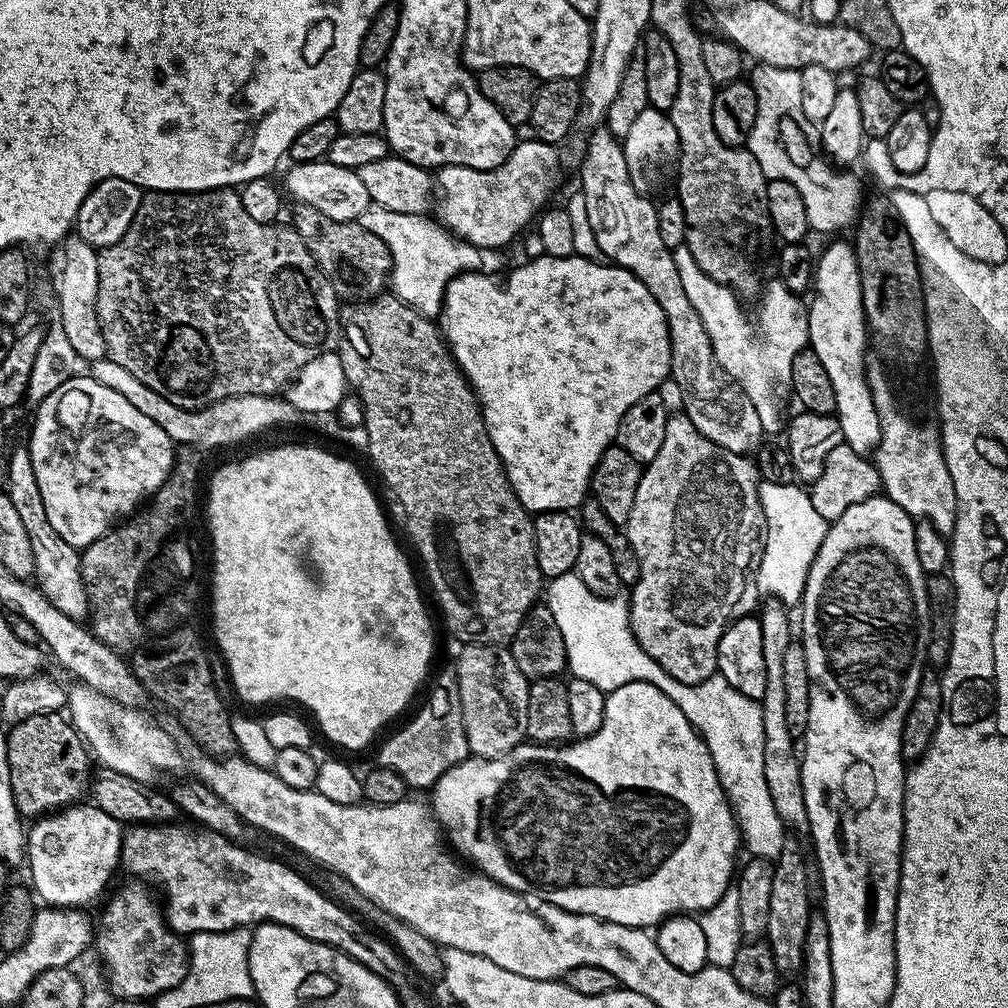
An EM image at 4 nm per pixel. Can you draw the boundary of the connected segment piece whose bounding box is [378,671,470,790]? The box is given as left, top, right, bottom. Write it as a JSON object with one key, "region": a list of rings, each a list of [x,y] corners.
{"region":[[[444,672],[436,680],[436,689],[420,708],[420,713],[405,728],[400,728],[380,748],[379,767],[389,768],[407,782],[409,789],[431,790],[455,764],[469,759],[466,730],[460,709],[460,691],[455,675]]]}

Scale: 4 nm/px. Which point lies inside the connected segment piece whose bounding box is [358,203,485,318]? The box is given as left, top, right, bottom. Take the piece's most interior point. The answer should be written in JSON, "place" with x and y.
{"place":[425,257]}

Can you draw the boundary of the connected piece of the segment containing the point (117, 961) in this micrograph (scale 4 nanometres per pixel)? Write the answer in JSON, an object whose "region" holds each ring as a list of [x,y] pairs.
{"region":[[[135,878],[127,881],[108,902],[98,927],[94,932],[94,948],[100,951],[104,972],[109,976],[108,984],[116,991],[117,997],[125,1000],[151,1001],[164,992],[174,990],[188,973],[188,946],[185,937],[170,927],[164,919],[164,910],[157,893],[145,881]]]}

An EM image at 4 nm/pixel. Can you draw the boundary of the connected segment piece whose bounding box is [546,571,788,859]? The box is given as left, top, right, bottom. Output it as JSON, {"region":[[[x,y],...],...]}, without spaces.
{"region":[[[575,571],[551,577],[546,584],[546,596],[547,592],[546,607],[552,612],[554,622],[562,634],[566,646],[567,671],[572,676],[582,678],[586,682],[594,682],[594,686],[598,686],[598,690],[602,690],[605,694],[618,690],[630,682],[646,682],[658,686],[658,690],[666,693],[679,706],[682,714],[686,714],[692,727],[700,733],[704,740],[708,753],[712,756],[716,772],[720,775],[720,784],[725,797],[736,815],[736,822],[741,833],[741,843],[745,851],[748,850],[750,852],[748,854],[755,859],[780,856],[788,838],[782,832],[784,825],[778,818],[777,810],[774,809],[770,790],[766,785],[766,776],[763,773],[765,730],[762,727],[760,704],[746,698],[746,694],[738,694],[738,690],[734,690],[734,686],[730,686],[730,682],[726,682],[726,678],[722,678],[718,674],[706,678],[706,682],[702,684],[683,684],[670,678],[670,674],[666,674],[666,670],[662,670],[662,666],[658,666],[658,662],[654,662],[654,658],[650,658],[650,654],[646,654],[646,650],[642,650],[642,646],[634,638],[628,617],[628,602],[623,595],[617,594],[603,598],[596,596],[586,586],[586,582],[582,582],[582,578],[576,576]]]}

